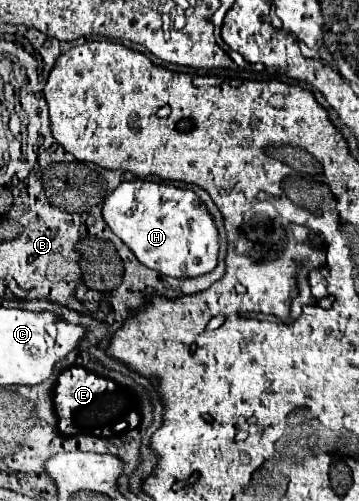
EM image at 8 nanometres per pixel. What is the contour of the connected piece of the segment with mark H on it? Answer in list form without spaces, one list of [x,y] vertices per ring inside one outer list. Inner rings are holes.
[[[121,182],[103,204],[103,220],[137,256],[137,260],[173,278],[195,278],[217,266],[219,236],[213,218],[195,192],[163,182]]]

